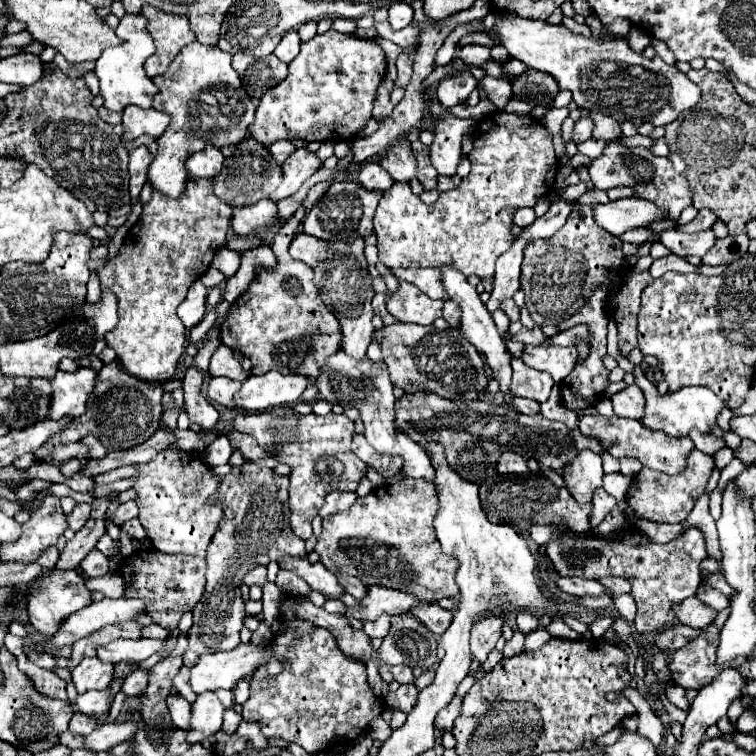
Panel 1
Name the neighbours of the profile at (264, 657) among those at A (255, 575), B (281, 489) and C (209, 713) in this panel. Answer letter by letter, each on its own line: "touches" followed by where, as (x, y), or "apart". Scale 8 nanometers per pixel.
A: apart
B: touches (215, 652)
C: touches (206, 690)

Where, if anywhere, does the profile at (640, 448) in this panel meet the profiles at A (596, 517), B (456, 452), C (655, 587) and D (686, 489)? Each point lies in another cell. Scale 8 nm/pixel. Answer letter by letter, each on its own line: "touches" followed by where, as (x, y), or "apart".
A: apart
B: touches (591, 437)
C: apart
D: touches (665, 472)

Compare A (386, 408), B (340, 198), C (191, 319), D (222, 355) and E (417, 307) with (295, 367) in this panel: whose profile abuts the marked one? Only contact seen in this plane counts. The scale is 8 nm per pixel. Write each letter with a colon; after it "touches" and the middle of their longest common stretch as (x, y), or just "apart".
A: touches (326, 363)
B: touches (305, 216)
C: apart
D: touches (227, 346)
E: apart

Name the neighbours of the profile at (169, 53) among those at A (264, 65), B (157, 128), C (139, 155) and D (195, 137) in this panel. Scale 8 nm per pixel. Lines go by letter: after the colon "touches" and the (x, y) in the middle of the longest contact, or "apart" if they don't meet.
A: apart
B: apart
C: apart
D: touches (174, 58)

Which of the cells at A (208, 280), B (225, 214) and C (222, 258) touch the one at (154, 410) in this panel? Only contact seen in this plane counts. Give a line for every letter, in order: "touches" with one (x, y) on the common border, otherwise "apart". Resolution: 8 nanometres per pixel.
A: apart
B: touches (136, 376)
C: apart

